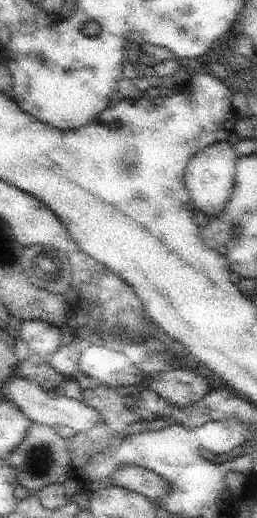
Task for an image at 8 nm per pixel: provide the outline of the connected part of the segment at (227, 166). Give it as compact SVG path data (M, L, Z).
M229 141L210 144L193 156L187 165L184 181L195 210L209 218L220 217L225 212L235 190L237 161L235 146Z

